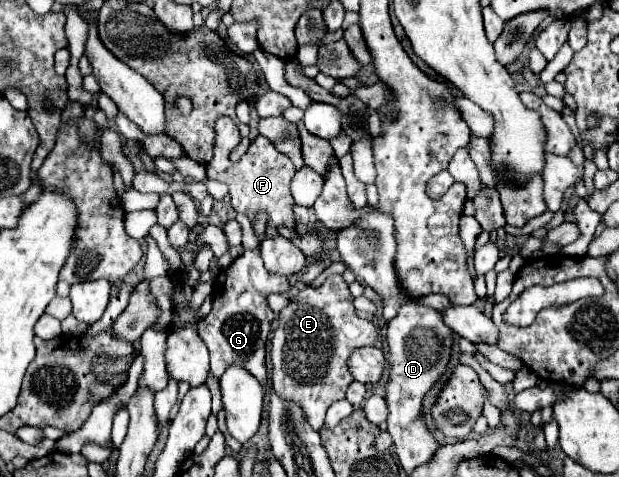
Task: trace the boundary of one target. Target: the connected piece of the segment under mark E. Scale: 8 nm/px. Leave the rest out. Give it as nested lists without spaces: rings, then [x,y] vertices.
[[[333,274],[321,286],[305,286],[299,290],[291,304],[281,312],[279,324],[273,332],[273,390],[279,398],[301,406],[305,420],[311,428],[319,430],[325,420],[327,408],[345,398],[347,386],[353,382],[353,374],[347,360],[355,348],[375,346],[379,340],[379,328],[357,316],[353,296],[343,276]]]

